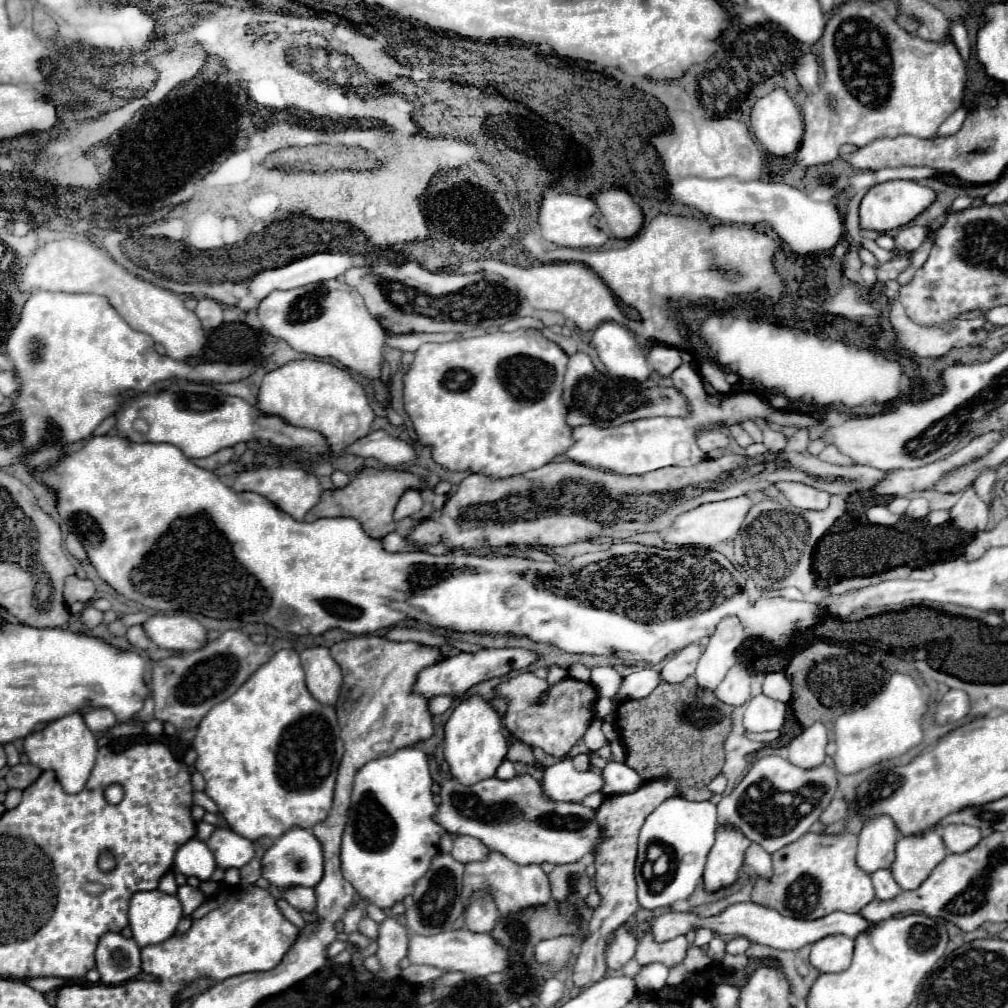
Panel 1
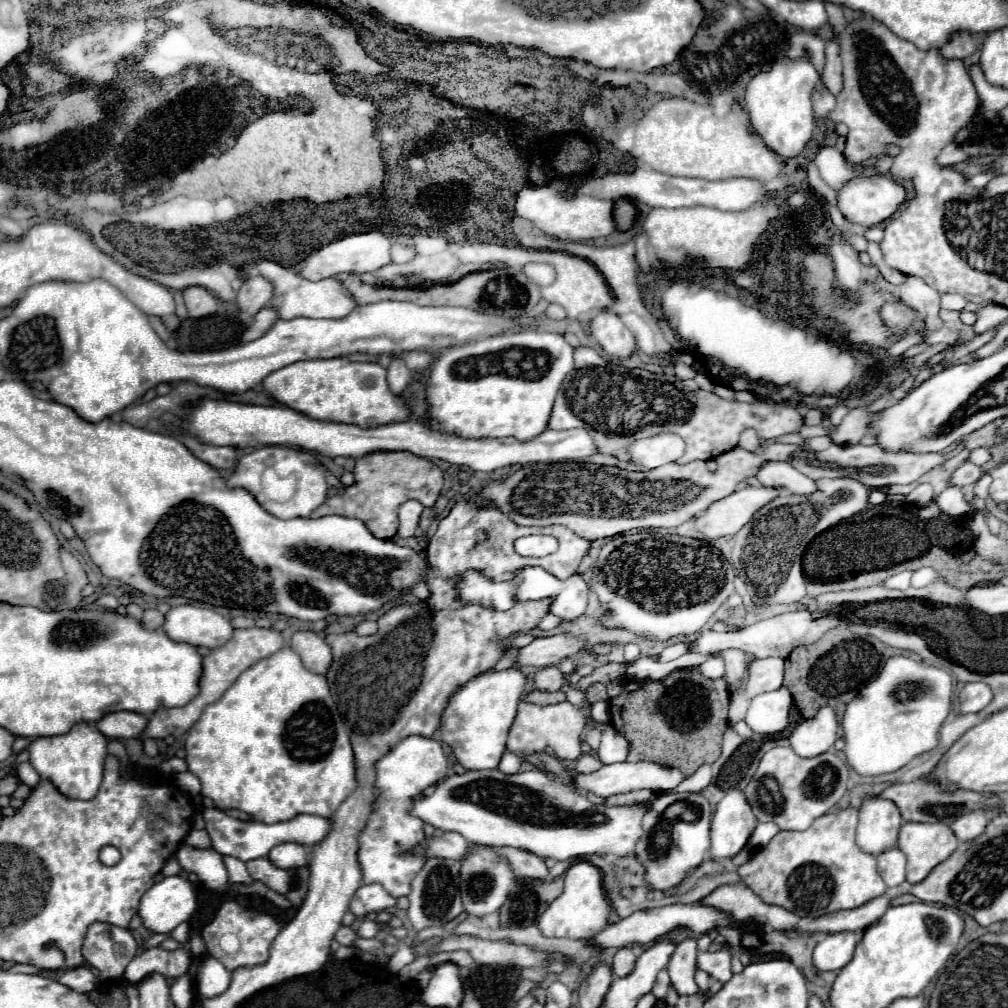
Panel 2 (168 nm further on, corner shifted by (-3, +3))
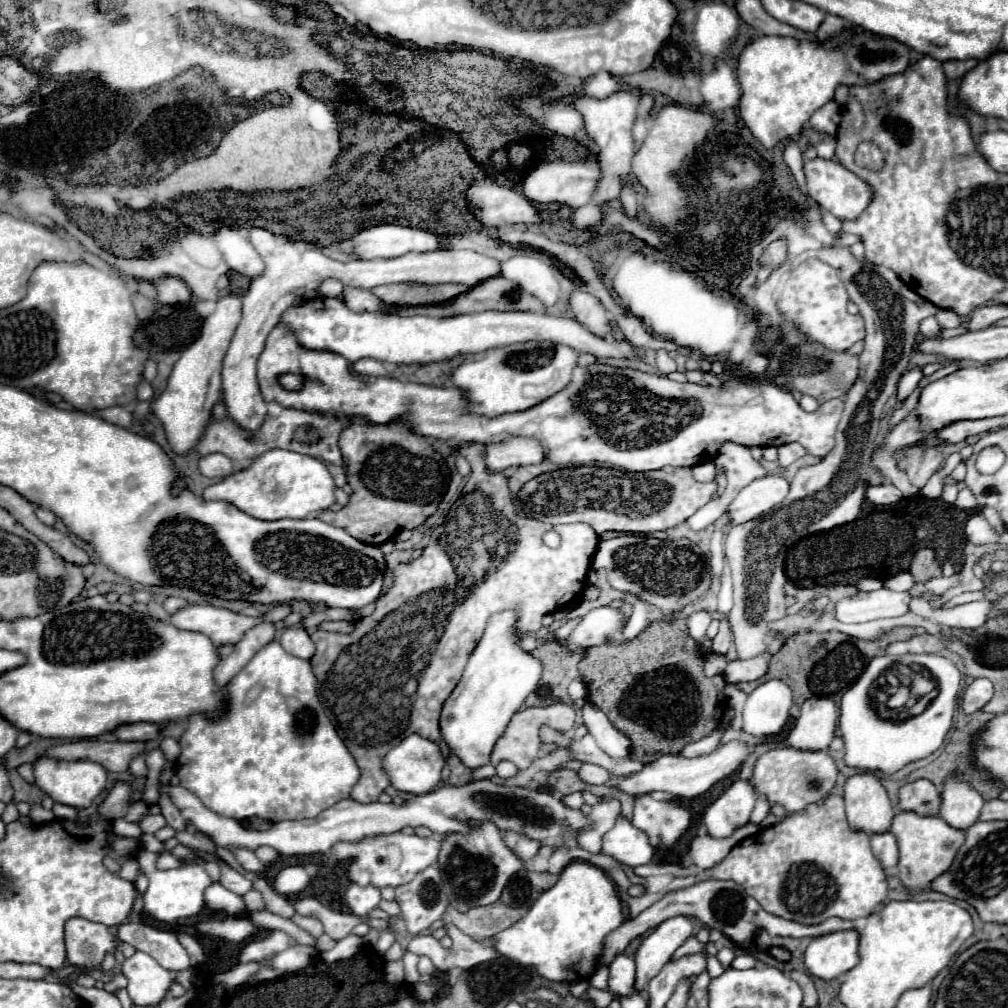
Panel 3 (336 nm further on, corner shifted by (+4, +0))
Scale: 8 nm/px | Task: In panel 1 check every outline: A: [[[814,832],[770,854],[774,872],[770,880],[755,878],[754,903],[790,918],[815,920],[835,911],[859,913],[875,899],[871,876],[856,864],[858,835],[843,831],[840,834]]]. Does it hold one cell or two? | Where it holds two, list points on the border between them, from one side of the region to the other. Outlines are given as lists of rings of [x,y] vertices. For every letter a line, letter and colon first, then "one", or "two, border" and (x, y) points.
A: one

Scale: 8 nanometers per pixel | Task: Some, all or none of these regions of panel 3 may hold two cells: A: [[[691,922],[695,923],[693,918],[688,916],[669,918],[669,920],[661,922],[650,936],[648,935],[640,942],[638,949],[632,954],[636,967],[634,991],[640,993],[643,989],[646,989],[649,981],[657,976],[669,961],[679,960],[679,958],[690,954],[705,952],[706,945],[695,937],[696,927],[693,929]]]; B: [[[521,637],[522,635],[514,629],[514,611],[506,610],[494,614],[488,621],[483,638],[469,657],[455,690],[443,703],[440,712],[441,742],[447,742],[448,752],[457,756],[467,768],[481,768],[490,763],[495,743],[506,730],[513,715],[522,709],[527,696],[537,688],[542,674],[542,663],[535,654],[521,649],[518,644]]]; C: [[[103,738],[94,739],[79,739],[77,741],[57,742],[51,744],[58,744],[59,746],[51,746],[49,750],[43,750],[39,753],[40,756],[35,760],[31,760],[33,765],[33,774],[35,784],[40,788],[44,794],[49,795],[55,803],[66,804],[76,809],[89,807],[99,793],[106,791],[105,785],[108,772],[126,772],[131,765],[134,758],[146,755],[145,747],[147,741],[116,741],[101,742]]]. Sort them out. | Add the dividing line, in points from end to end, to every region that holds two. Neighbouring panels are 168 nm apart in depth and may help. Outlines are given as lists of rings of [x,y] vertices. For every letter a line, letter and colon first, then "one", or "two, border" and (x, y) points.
A: two, border (694, 934), (672, 954), (672, 960)
B: one
C: two, border (42, 753), (60, 759), (82, 758), (97, 761), (108, 771)

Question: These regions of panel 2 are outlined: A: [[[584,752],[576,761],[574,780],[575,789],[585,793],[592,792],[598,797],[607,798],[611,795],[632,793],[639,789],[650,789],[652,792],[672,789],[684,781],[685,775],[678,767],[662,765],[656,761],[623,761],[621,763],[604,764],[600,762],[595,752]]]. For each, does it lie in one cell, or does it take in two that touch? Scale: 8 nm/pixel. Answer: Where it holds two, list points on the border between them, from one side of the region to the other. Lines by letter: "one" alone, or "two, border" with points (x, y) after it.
A: two, border (604, 764), (591, 772), (575, 773)

